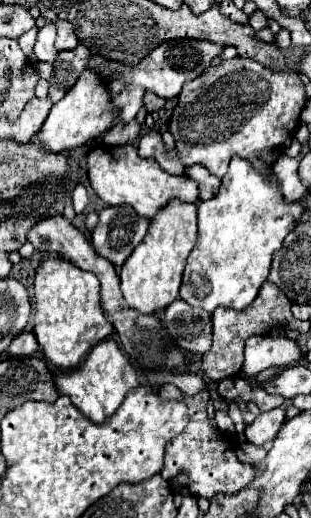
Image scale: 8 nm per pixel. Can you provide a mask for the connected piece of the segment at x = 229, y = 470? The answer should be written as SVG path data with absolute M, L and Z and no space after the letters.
M163 384L159 390L161 398L175 398L175 400L183 400L189 408L189 424L187 428L167 444L165 450L165 464L163 470L159 472L161 476L165 476L167 480L179 476L181 472L187 474L189 482L187 482L187 490L195 496L195 498L207 498L209 502L219 496L219 494L237 494L239 490L243 490L245 486L249 486L249 482L255 478L255 468L251 464L243 464L237 458L237 448L235 442L225 436L217 426L211 424L209 416L207 416L207 402L209 402L209 392L203 390L197 396L185 396L183 392L173 386L173 384Z

